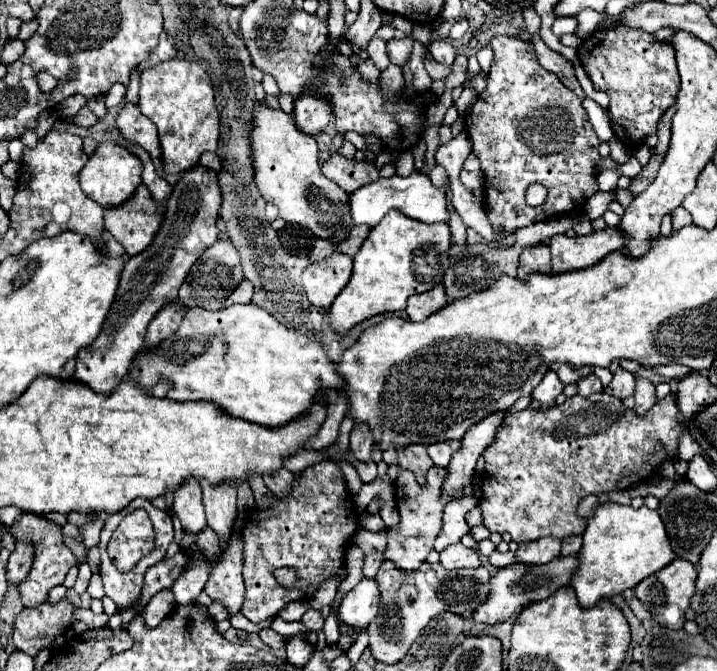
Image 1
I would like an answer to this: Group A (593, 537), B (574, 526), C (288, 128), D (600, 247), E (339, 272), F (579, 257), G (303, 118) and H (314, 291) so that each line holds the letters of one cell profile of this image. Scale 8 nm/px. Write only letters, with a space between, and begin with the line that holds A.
A
B
C
D F
E H
G

